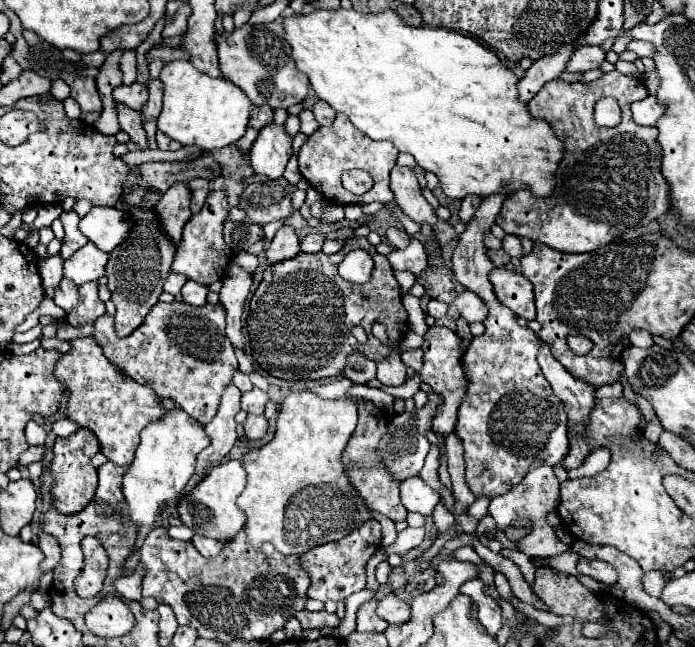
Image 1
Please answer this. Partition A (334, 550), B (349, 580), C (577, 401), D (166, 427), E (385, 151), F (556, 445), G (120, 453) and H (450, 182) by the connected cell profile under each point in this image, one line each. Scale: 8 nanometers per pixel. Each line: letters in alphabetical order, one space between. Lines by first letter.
A B
C
D
E
F
G
H

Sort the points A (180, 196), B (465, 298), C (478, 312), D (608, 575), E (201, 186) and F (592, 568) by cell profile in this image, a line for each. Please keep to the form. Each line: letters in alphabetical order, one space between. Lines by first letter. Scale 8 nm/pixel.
A
B C
D F
E

